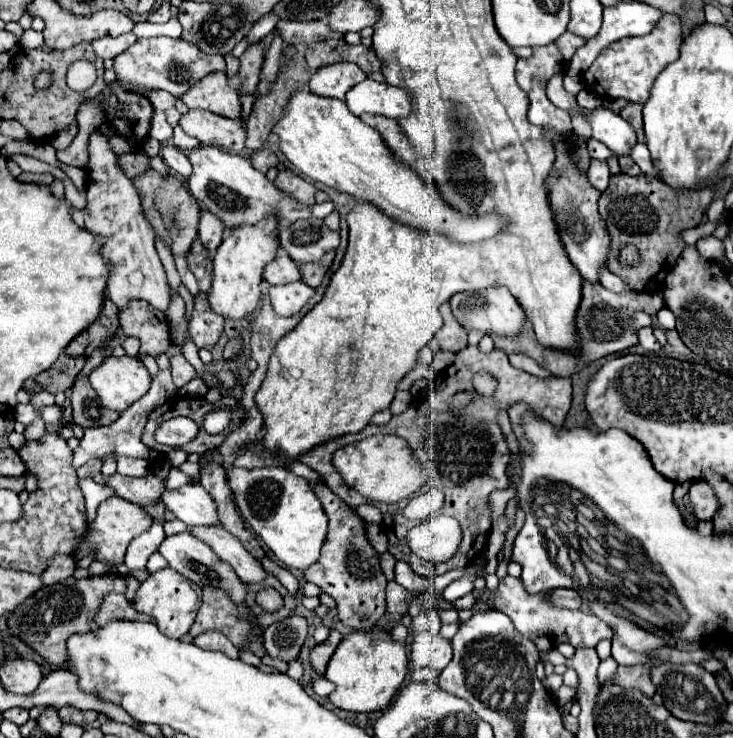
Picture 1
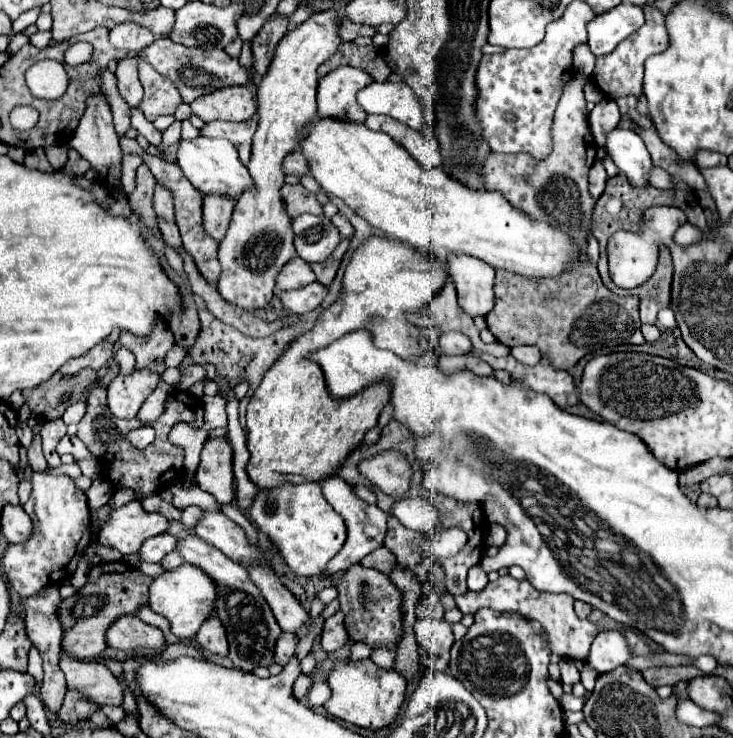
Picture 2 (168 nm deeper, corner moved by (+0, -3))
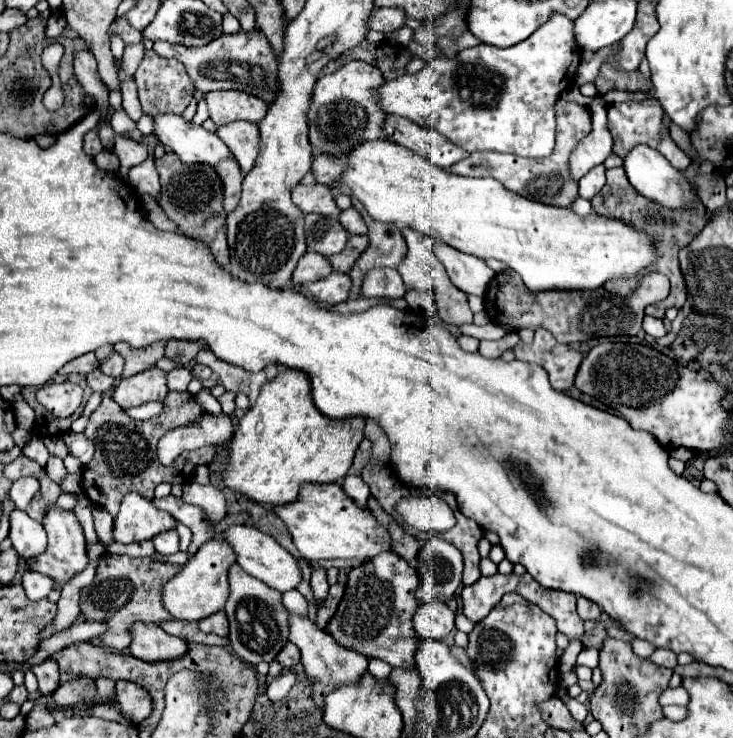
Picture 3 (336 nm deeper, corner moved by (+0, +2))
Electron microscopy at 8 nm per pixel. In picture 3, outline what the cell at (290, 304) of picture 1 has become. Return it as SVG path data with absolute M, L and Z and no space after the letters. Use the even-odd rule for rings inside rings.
M333 271L329 277L325 277L325 279L321 279L321 281L307 283L305 289L307 289L307 293L309 293L313 299L317 299L319 303L337 305L337 303L347 301L347 297L349 297L351 277L349 277L349 273Z

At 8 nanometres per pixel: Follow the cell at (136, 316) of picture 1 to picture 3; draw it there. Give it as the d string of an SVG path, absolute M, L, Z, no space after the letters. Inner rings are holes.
M157 341L155 345L151 345L147 349L133 349L127 343L117 343L115 345L115 353L119 353L125 359L125 369L123 369L119 379L131 377L135 373L141 373L143 369L153 367L163 357L163 351L165 351L165 343L163 341Z

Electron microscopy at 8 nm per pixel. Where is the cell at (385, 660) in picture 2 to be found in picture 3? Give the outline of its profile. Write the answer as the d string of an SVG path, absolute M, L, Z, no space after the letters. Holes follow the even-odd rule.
M371 659L371 661L369 661L369 675L375 677L377 681L387 679L389 673L391 673L391 667L389 667L385 661L377 661L377 659Z

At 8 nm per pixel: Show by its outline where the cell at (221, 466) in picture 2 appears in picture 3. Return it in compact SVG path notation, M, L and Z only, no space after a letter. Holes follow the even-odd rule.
M203 413L195 425L171 429L167 437L165 435L161 437L159 461L162 465L170 466L182 451L199 449L211 443L225 447L231 437L233 437L233 423L229 415Z

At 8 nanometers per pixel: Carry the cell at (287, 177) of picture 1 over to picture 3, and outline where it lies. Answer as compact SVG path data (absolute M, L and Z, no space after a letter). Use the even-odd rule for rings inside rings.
M297 185L293 189L293 203L303 213L319 213L327 217L339 217L339 207L327 185Z

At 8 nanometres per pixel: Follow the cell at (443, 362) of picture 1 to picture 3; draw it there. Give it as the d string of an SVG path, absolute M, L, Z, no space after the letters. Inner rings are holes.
M493 321L487 323L487 325L483 325L483 327L477 327L477 325L473 325L473 323L471 323L471 325L463 325L463 327L459 327L459 331L461 331L463 335L471 335L471 337L475 337L475 339L501 339L503 335L509 333L507 327L495 325Z

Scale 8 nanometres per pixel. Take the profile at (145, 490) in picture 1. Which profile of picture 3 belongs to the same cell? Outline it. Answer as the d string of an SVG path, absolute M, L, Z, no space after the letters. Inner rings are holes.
M169 495L169 497L165 497L165 499L153 499L153 505L159 507L159 509L169 511L179 523L187 525L187 527L193 531L193 541L191 541L191 545L189 545L189 555L191 555L191 557L199 551L199 547L201 547L205 541L209 541L209 539L213 537L213 533L211 533L211 523L209 523L209 519L207 519L207 513L205 513L201 507L189 505L189 503L185 503L183 499L177 499L177 497L173 497L173 495Z

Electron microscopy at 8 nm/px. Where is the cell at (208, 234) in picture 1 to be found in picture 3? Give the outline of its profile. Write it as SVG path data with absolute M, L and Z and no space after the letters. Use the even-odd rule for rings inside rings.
M227 157L227 161L219 161L217 165L217 173L223 181L223 187L225 187L225 211L233 211L235 205L239 203L239 197L241 197L241 183L243 183L243 171L239 169L235 157Z

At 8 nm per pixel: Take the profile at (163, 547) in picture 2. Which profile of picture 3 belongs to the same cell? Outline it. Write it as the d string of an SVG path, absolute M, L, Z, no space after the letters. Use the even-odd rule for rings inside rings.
M175 529L171 531L165 531L165 533L159 533L155 539L153 539L153 545L155 549L161 553L161 555L173 555L179 551L179 535Z

